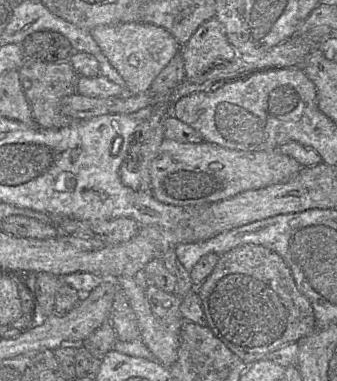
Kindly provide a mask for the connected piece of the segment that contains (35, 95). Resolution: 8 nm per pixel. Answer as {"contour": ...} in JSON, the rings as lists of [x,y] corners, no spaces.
{"contour":[[[27,59],[18,70],[23,91],[31,105],[37,126],[45,129],[60,129],[80,121],[64,114],[61,110],[61,100],[65,96],[77,93],[79,81],[79,75],[69,61],[47,62]]]}

